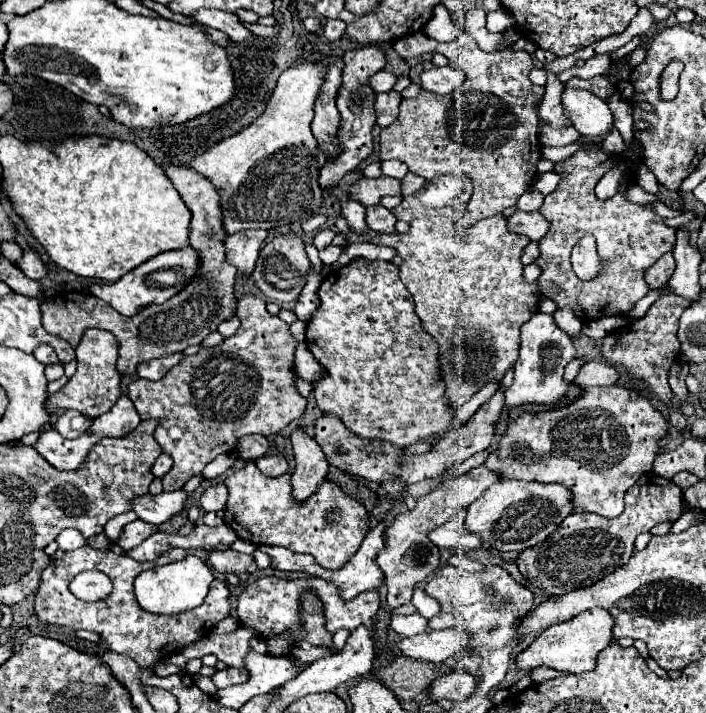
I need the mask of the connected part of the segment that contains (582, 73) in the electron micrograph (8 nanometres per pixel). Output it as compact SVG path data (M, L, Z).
M610 53L596 55L596 57L588 59L584 67L574 67L574 69L570 69L570 71L560 73L560 75L558 75L558 79L560 79L562 83L570 81L570 77L574 77L574 75L578 75L578 77L582 77L582 79L592 79L592 77L596 77L596 75L604 75L604 73L608 71L610 63L612 63Z

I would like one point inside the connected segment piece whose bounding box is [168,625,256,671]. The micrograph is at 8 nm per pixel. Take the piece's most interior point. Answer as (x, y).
(231, 648)

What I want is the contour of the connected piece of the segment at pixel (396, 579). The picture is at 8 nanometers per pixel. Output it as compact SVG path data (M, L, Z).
M480 465L480 467L472 469L470 473L466 473L464 477L448 479L448 483L442 483L432 493L416 499L416 507L412 511L406 511L396 517L396 521L392 523L392 527L386 533L388 535L386 547L382 549L382 553L376 559L378 567L386 575L386 585L388 585L386 601L390 607L400 607L400 605L410 603L414 587L418 583L426 581L438 569L440 551L434 543L428 541L428 537L426 537L428 531L446 523L454 515L454 509L468 507L472 501L478 499L478 495L482 495L496 481L500 481L500 475L486 469L484 465Z

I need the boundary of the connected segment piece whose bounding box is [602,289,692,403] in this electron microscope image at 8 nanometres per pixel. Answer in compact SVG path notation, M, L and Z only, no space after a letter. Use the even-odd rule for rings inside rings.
M664 289L658 297L658 301L650 307L646 317L632 321L626 327L620 327L618 331L604 337L602 353L604 359L612 365L624 365L632 377L642 379L646 385L650 385L650 391L662 401L670 403L672 391L668 387L668 369L678 359L680 353L680 341L678 341L678 321L686 307L690 307L690 299L680 297L672 293L670 289Z

